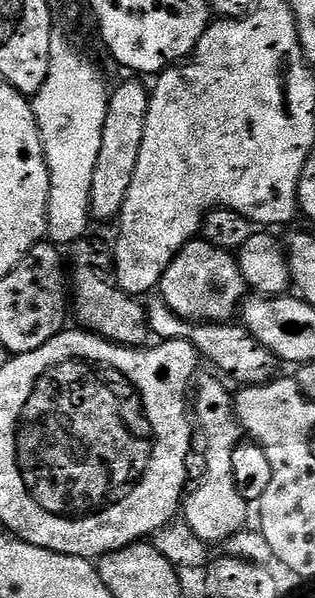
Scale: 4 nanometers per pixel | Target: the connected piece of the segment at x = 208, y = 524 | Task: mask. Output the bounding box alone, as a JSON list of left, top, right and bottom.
[182,370,249,543]

